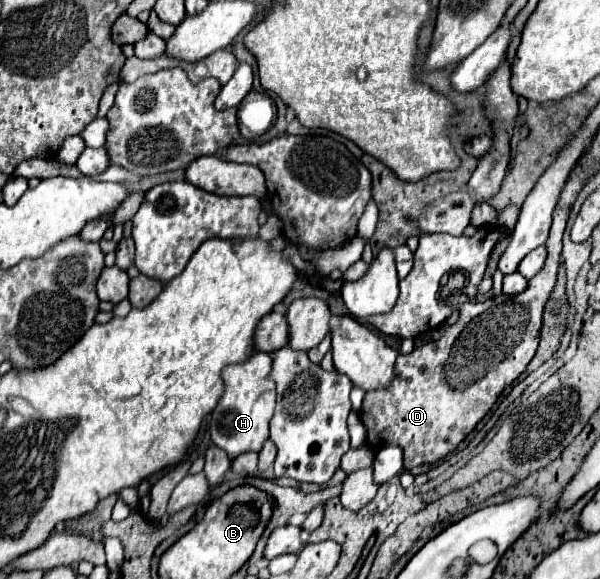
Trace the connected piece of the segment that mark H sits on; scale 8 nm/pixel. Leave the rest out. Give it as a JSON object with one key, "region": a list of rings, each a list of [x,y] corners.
{"region":[[[253,353],[249,361],[227,365],[223,369],[225,393],[211,413],[209,435],[215,447],[223,449],[229,459],[259,451],[263,443],[269,439],[269,421],[275,409],[275,381],[271,379],[271,355],[269,353]]]}

